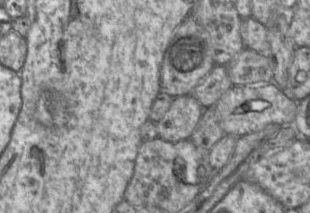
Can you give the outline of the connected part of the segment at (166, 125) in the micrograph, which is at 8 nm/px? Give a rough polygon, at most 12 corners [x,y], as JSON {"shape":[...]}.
{"shape":[[192,94],[173,97],[156,123],[168,142],[190,140],[204,109]]}

